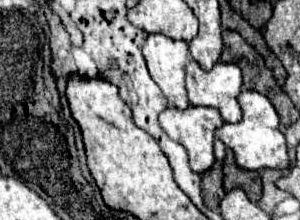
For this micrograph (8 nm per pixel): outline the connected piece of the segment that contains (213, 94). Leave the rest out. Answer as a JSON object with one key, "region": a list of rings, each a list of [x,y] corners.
{"region":[[[194,60],[186,64],[186,88],[190,104],[220,110],[224,122],[242,120],[242,110],[236,100],[242,82],[242,72],[236,64],[216,62],[208,72],[202,70]]]}

